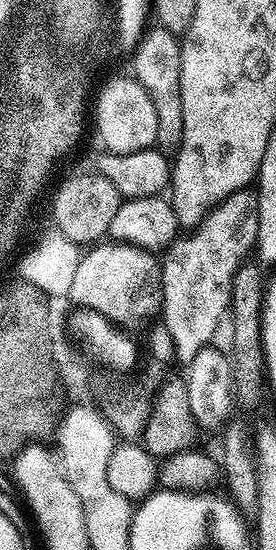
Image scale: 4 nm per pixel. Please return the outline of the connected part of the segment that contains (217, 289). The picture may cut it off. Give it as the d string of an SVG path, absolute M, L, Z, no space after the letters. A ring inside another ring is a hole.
M249 188L239 190L217 206L209 210L207 217L185 236L177 237L176 241L168 247L162 258L162 288L164 289L164 304L162 307L162 323L170 330L176 348L175 357L187 364L198 356L204 346L213 341L220 321L225 321L232 305L232 285L234 276L240 266L245 265L248 253L253 253L258 236L258 200L257 191Z

